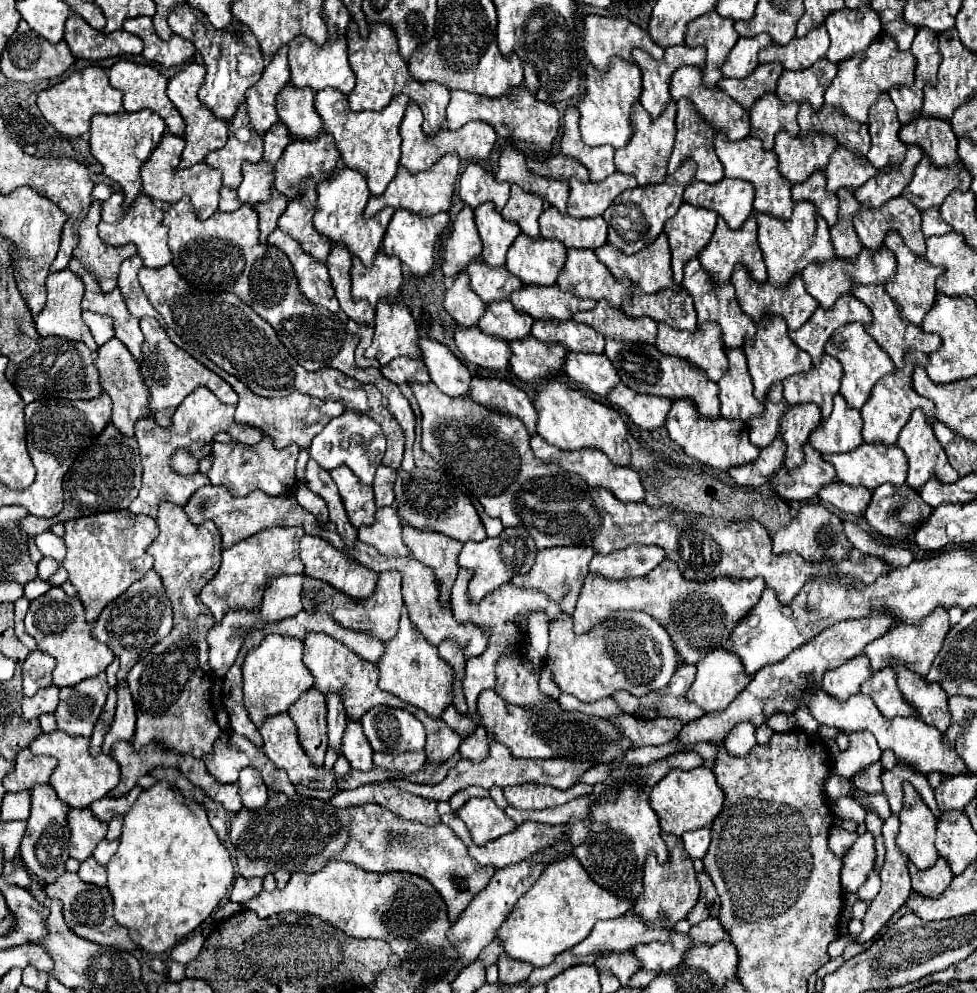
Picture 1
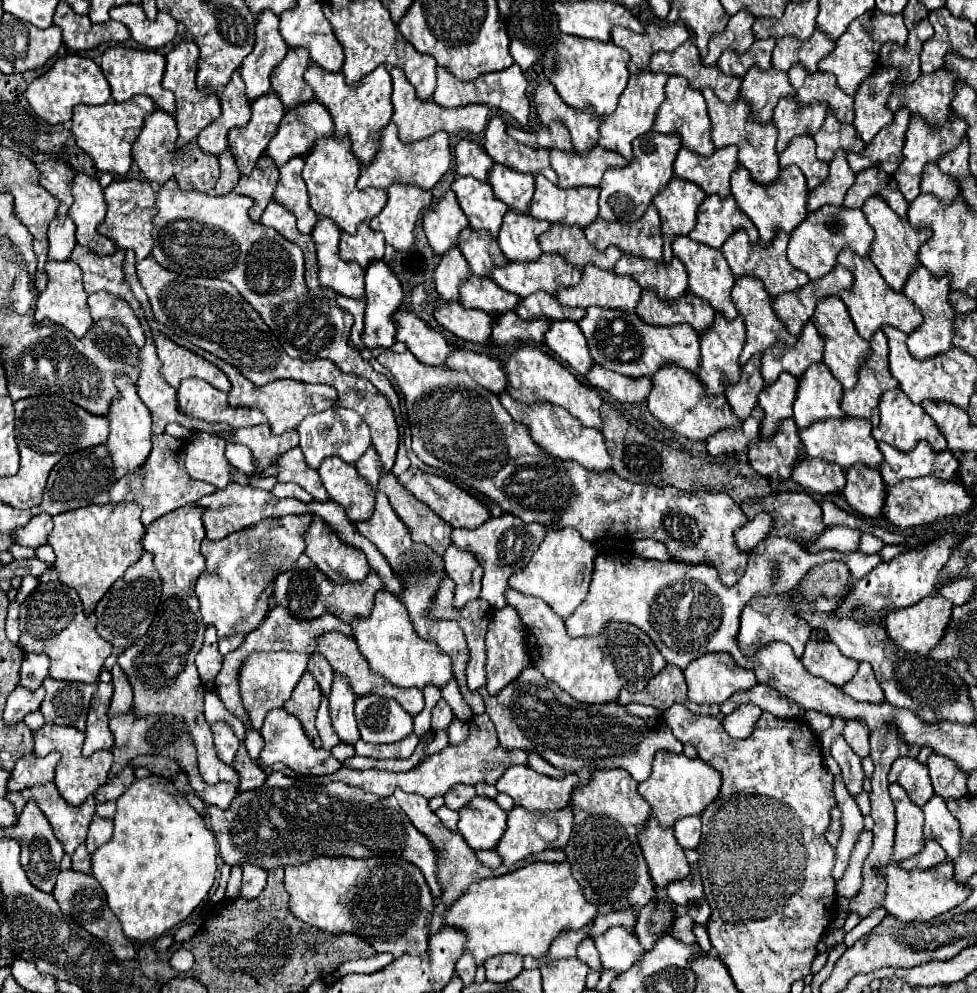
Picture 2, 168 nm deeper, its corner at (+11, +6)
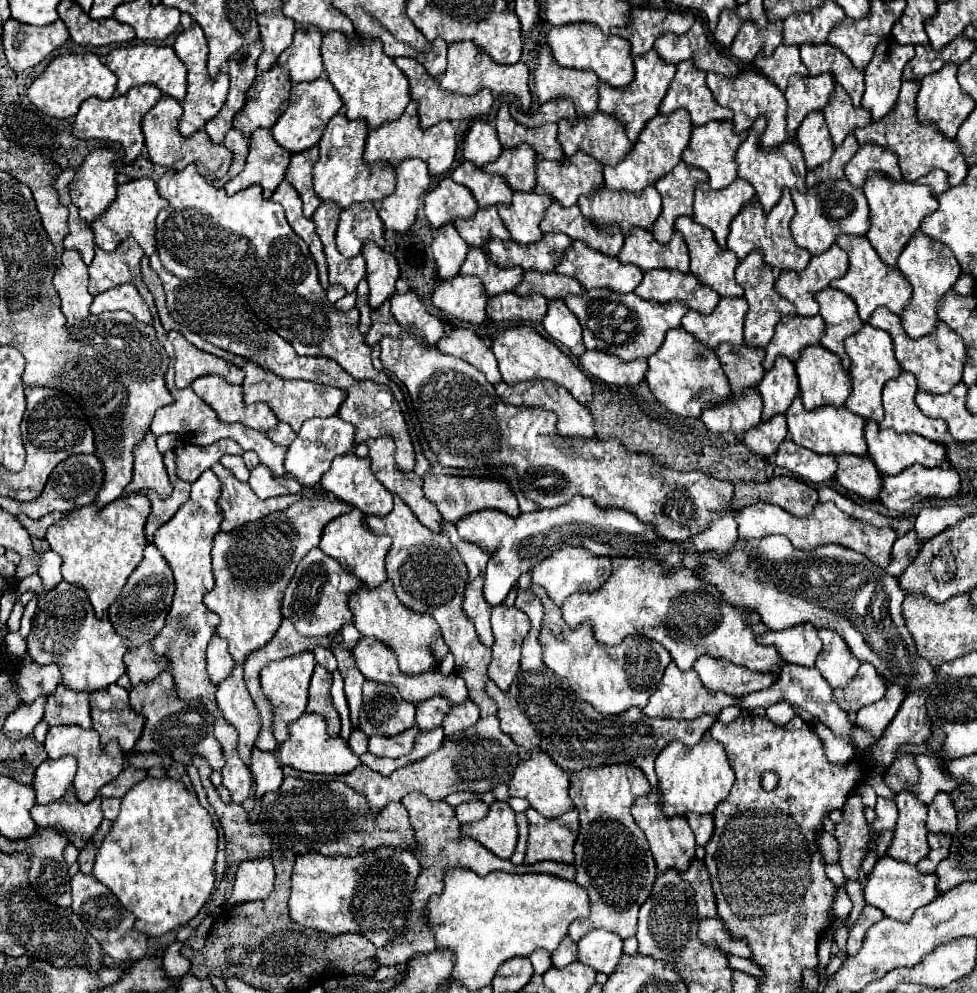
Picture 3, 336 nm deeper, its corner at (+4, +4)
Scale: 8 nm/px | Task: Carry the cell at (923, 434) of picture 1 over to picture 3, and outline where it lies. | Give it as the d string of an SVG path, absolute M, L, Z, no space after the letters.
M901 372L897 378L889 380L883 386L883 408L885 418L881 420L881 428L893 428L897 432L915 432L929 440L941 442L947 432L947 424L937 418L925 416L915 406L917 382L909 372Z

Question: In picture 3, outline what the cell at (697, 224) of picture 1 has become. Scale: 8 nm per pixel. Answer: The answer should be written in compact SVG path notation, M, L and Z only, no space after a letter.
M683 160L665 176L655 182L663 198L663 208L653 226L653 236L657 242L667 242L673 236L673 224L679 216L693 214L693 190L695 184L705 182L707 174L701 168L689 166Z

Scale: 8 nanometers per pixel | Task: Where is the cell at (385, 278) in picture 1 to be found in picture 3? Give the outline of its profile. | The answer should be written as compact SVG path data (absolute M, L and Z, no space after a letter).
M357 202L355 206L341 210L339 226L335 232L337 250L345 258L359 256L365 240L373 240L379 246L385 246L383 222L379 220L379 214L373 202Z

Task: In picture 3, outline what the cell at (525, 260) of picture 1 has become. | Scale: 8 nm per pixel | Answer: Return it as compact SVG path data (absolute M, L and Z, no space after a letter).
M513 192L511 206L499 204L499 216L505 220L505 226L511 232L511 238L517 244L531 244L537 242L543 232L539 224L547 206L551 204L551 196L537 194L537 192Z

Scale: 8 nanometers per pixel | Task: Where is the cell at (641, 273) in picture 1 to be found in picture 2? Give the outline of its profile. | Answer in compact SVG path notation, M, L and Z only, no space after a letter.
M648 208L640 224L616 224L596 218L592 226L584 228L586 240L600 252L616 246L620 252L652 262L662 262L662 232L656 208Z

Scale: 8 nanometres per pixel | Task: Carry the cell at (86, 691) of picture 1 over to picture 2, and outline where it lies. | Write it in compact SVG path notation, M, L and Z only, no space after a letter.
M46 678L46 698L42 702L40 712L44 714L48 724L74 726L78 730L86 730L86 714L96 686L98 682L58 682Z

